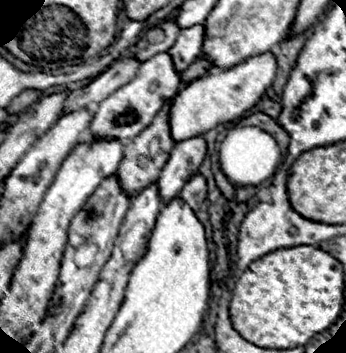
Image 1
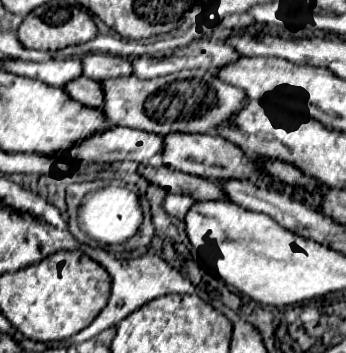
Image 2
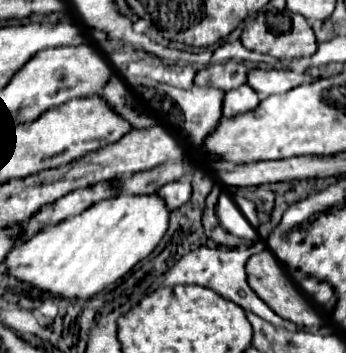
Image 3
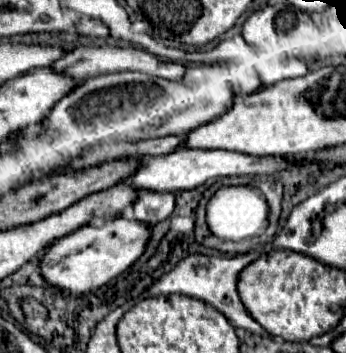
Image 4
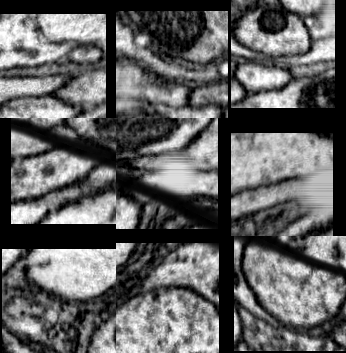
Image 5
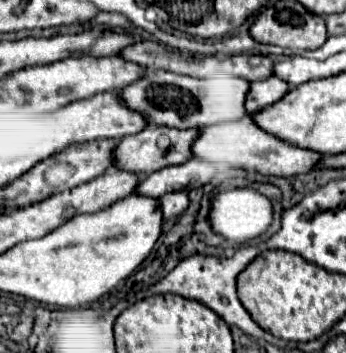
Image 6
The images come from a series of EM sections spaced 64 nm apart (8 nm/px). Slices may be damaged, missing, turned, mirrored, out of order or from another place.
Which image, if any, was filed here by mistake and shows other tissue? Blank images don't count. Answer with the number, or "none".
none

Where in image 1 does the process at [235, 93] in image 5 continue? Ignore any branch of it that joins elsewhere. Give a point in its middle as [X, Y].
[188, 46]

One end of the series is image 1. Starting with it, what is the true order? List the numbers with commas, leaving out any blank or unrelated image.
1, 6, 2, 3, 5, 4

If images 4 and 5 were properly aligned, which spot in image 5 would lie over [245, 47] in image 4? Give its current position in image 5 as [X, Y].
[235, 44]

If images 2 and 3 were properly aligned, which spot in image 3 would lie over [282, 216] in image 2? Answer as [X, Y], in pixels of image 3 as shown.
[75, 206]

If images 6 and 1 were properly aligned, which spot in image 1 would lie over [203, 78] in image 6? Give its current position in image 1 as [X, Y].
[127, 85]

